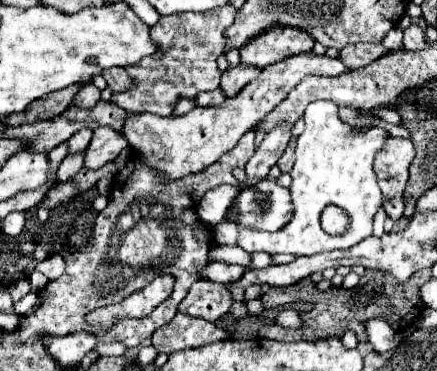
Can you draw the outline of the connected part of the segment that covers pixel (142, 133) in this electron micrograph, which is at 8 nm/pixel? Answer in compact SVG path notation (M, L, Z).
M299 53L297 57L287 57L285 61L279 61L277 65L269 65L261 71L261 75L245 85L241 93L235 97L225 99L217 107L195 107L193 111L181 115L181 117L157 117L153 113L127 113L129 121L125 121L125 139L129 141L129 147L139 151L149 167L163 171L169 179L185 177L189 173L201 171L207 165L215 163L223 153L231 151L241 135L245 135L249 129L257 127L263 117L267 117L287 95L289 91L307 75L341 75L345 71L345 65L339 59L327 57L327 55L315 55Z

